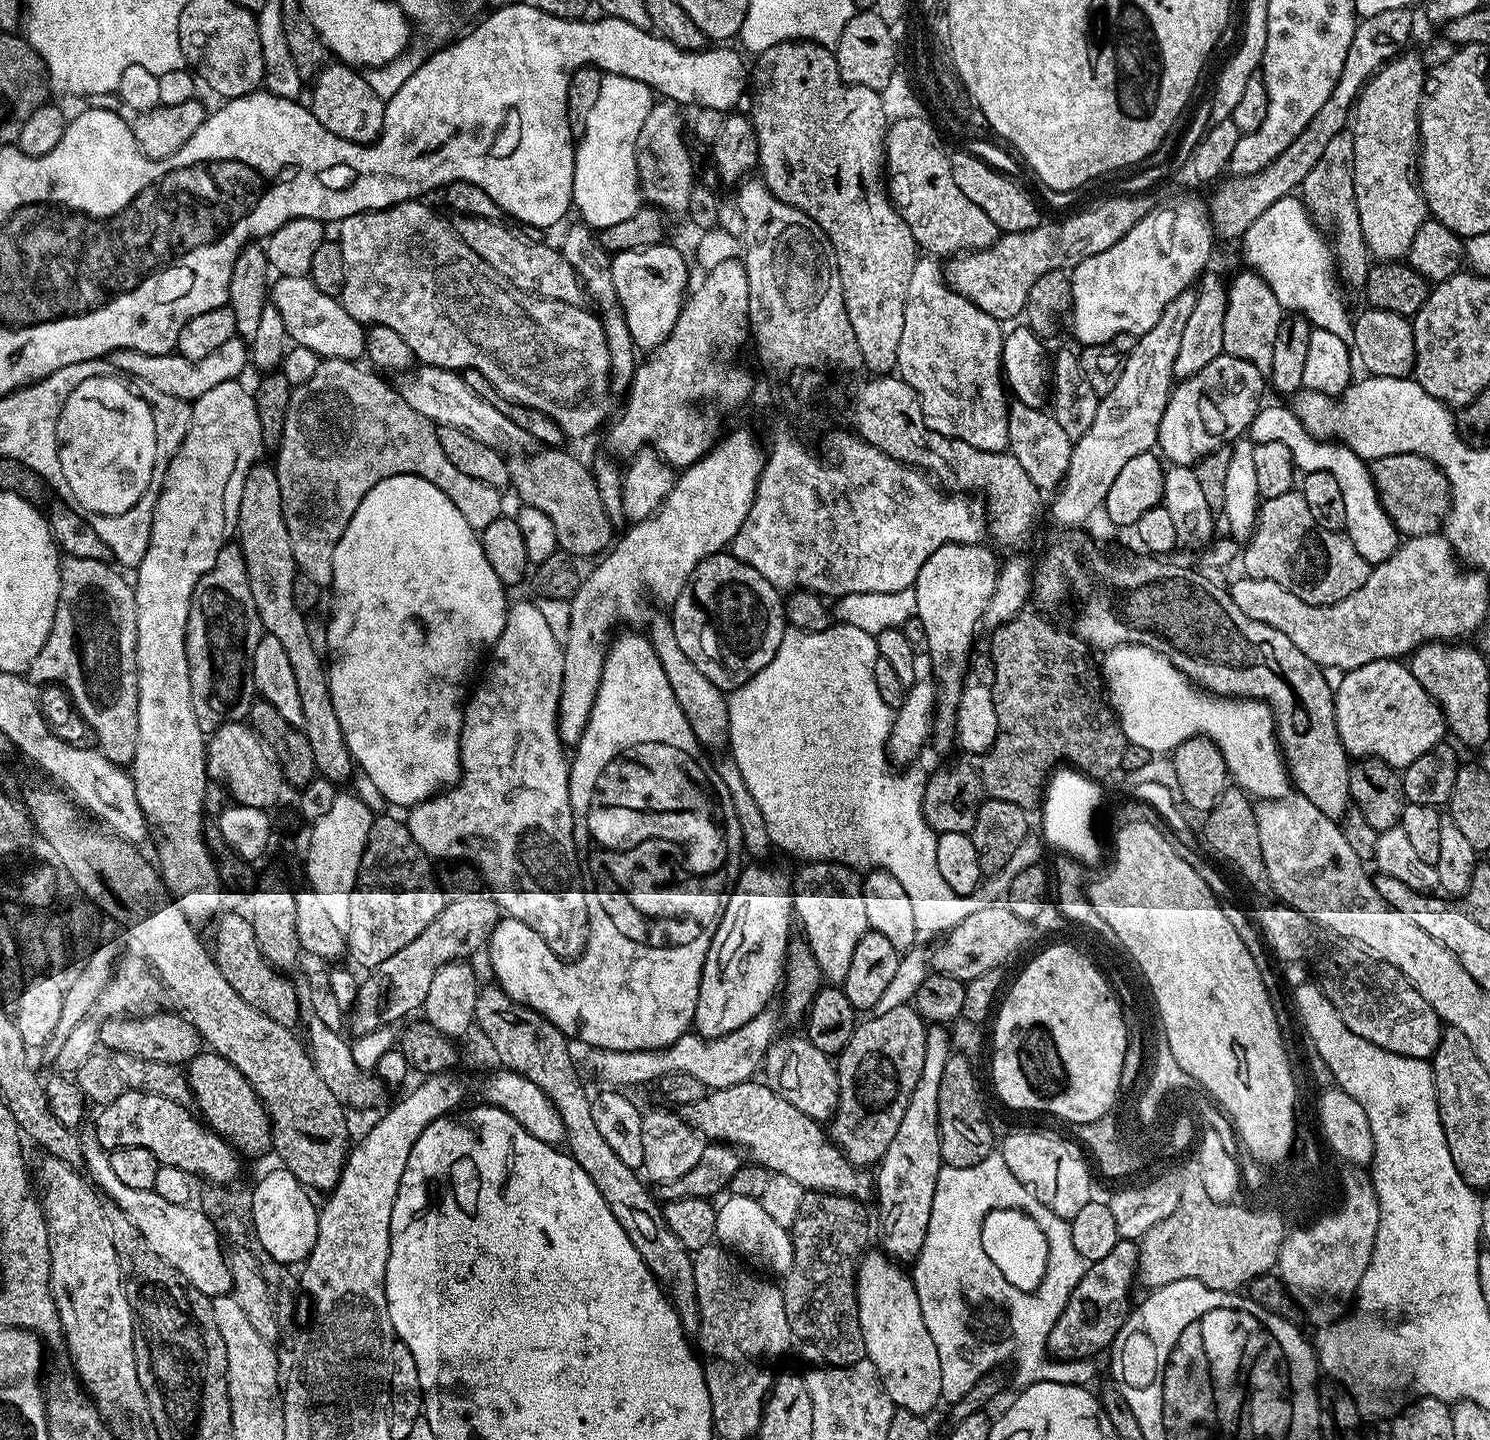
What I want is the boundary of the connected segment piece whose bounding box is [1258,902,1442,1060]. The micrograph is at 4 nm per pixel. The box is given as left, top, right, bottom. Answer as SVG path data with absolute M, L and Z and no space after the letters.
M1283 902L1275 903L1269 908L1262 909L1260 920L1258 919L1258 927L1265 945L1274 953L1275 959L1276 956L1280 959L1280 962L1298 960L1307 965L1311 975L1316 975L1315 983L1326 994L1326 998L1336 1008L1336 1013L1342 1018L1342 1022L1346 1022L1351 1032L1358 1034L1358 1038L1366 1038L1366 1042L1399 1056L1428 1060L1436 1055L1442 1031L1441 1018L1434 1010L1434 1006L1430 1006L1430 1002L1426 1002L1426 998L1422 998L1422 994L1418 994L1416 987L1404 977L1402 970L1390 966L1390 962L1376 959L1371 952L1352 940L1347 940L1345 936L1339 936L1337 932L1323 928L1321 924L1306 918L1306 914L1289 908Z

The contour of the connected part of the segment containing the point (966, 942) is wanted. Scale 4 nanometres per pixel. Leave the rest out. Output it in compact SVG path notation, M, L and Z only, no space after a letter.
M1000 902L994 906L981 905L962 922L955 924L943 937L944 940L930 956L930 964L935 971L944 972L965 982L986 974L986 970L1004 968L1007 960L1028 940L1029 921L1023 920L1010 910L1007 903Z

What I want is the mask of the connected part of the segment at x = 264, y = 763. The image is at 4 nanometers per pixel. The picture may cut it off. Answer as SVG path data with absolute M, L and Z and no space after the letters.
M229 722L217 728L206 740L208 775L213 781L224 780L224 788L235 803L251 808L272 810L286 789L282 770L272 759L267 747L244 722Z

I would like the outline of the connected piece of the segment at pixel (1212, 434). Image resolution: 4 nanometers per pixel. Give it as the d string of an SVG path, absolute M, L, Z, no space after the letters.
M1224 353L1193 376L1183 377L1168 397L1158 430L1163 459L1176 466L1192 466L1214 449L1238 440L1257 414L1264 384L1266 388L1264 373L1253 363Z

